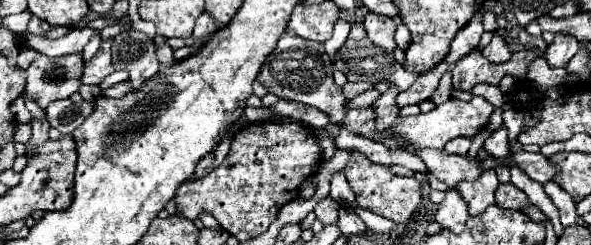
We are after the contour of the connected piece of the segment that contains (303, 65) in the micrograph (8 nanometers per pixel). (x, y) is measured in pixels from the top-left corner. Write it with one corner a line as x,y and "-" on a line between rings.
290,29
280,37
278,47
270,53
266,59
258,81
268,87
270,93
274,93
280,99
288,101
298,101
310,107
320,109
322,113
328,115
330,123
350,129
350,133
358,133
360,137
370,137
382,145
386,145
390,151
398,149
398,137
390,137
390,129
378,133
374,131
374,109
372,107
356,107
356,109
344,109
348,105
348,99
344,97
342,89
334,83
332,77
332,61
326,55
326,49
322,43
316,41
306,41
298,37
296,33
290,33

